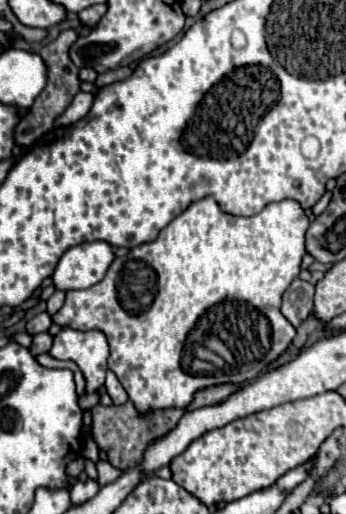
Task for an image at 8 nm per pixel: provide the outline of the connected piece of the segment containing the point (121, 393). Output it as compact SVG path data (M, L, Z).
M108 370L108 376L106 376L106 390L112 396L114 404L124 404L128 401L126 390L120 386L120 382L112 370Z

